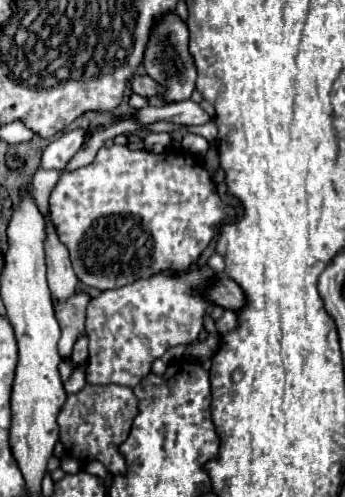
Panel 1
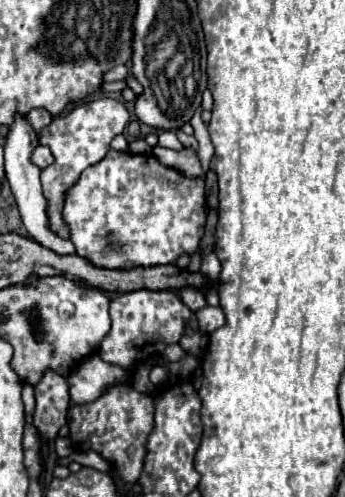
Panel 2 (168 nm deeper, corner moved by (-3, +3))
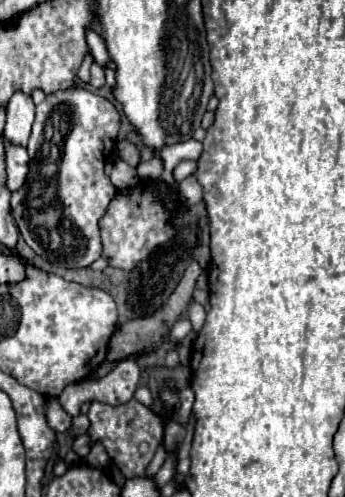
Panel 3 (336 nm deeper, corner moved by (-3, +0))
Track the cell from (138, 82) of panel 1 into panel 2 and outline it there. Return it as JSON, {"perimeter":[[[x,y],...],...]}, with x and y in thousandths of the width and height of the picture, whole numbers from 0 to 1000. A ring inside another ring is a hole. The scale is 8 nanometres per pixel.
{"perimeter":[[[342,131],[342,135],[330,135],[325,143],[313,143],[307,151],[301,151],[301,159],[307,163],[365,163],[365,155],[377,155],[383,147],[377,147],[377,139],[365,135],[365,131]]]}

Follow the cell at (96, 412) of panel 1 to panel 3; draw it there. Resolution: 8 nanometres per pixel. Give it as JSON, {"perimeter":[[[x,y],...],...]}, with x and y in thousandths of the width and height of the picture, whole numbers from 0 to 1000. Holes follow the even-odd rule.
{"perimeter":[[[377,805],[365,813],[342,813],[342,817],[267,809],[267,817],[255,825],[255,841],[261,841],[261,865],[255,865],[261,881],[272,889],[296,889],[307,897],[313,918],[354,946],[354,954],[365,962],[417,958],[417,950],[423,950],[435,926],[446,922],[446,909],[475,877],[475,861],[464,853],[464,841],[394,805]]]}

